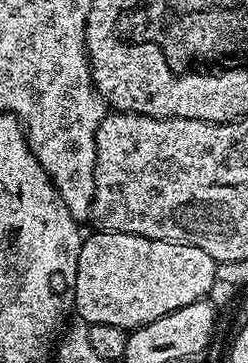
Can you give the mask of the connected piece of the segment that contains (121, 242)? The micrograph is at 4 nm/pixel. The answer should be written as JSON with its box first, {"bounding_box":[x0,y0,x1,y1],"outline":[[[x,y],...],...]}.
{"bounding_box":[73,231,216,329],"outline":[[[95,231],[83,240],[77,261],[77,281],[75,282],[75,302],[73,311],[78,318],[89,325],[117,325],[124,329],[144,327],[157,317],[165,317],[185,305],[193,305],[199,299],[210,296],[211,286],[216,286],[216,261],[193,245],[170,243],[160,239],[146,239],[129,233]]]}

